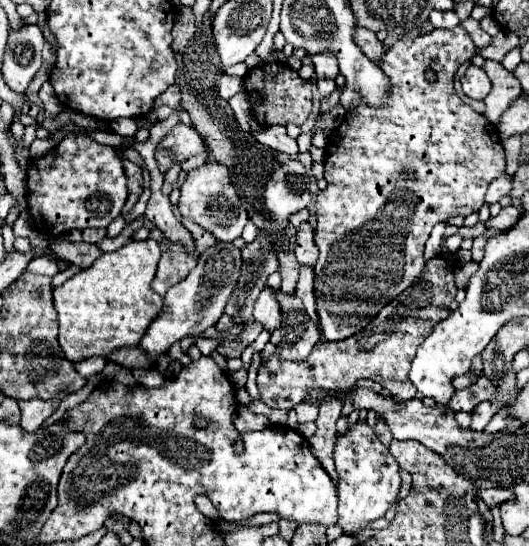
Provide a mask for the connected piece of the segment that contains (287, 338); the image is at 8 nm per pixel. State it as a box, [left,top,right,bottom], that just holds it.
[271,294,319,358]

